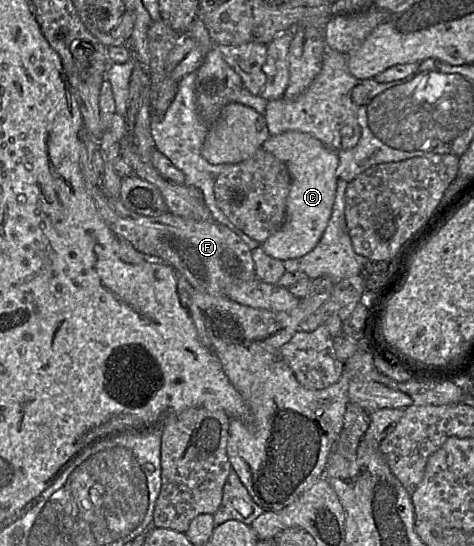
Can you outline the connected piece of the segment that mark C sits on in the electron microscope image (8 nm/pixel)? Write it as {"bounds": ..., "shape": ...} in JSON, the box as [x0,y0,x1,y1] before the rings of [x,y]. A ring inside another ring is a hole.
{"bounds":[260,131,338,261],"shape":[[[300,131],[270,135],[262,149],[272,153],[287,166],[291,188],[283,226],[260,246],[269,256],[282,261],[302,257],[318,244],[331,218],[338,182],[338,155],[319,139]]]}

